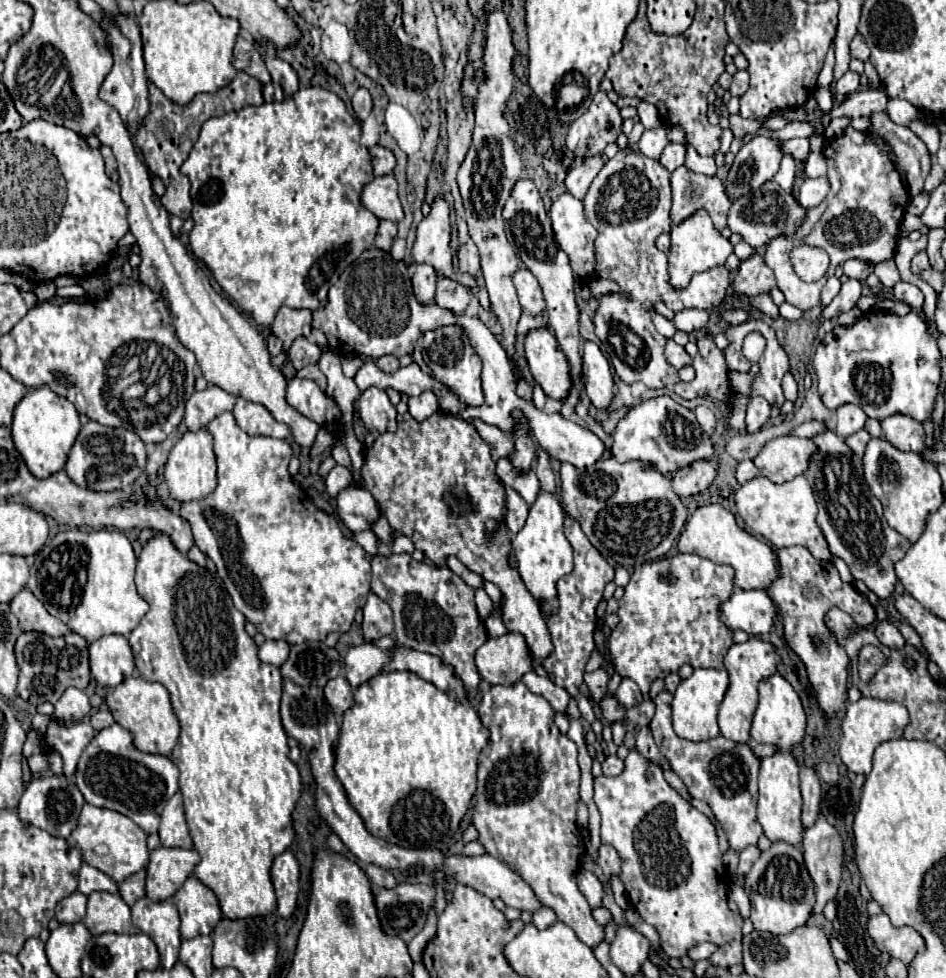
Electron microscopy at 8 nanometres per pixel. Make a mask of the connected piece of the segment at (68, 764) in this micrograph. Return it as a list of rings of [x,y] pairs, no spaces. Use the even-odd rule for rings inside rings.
[[[51,719],[51,723],[47,725],[47,735],[43,735],[43,739],[47,737],[45,739],[47,747],[63,759],[65,775],[73,777],[73,773],[77,769],[77,761],[79,761],[83,749],[93,739],[93,735],[95,735],[95,729],[89,723],[79,721],[79,723],[65,727],[57,719]]]

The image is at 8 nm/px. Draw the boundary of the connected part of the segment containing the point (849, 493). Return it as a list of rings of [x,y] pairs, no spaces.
[[[827,427],[821,435],[811,437],[811,441],[817,445],[817,451],[809,461],[805,477],[819,507],[819,529],[831,553],[849,565],[853,579],[861,579],[879,599],[887,599],[897,583],[893,565],[905,557],[911,543],[887,525],[879,499],[867,489],[861,459],[851,453],[835,429]]]

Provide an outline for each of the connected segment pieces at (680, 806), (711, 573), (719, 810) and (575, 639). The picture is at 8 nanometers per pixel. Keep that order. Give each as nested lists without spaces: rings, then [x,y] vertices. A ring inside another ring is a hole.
[[[631,749],[625,757],[625,769],[619,777],[601,775],[595,779],[595,803],[601,813],[601,843],[617,849],[621,857],[619,877],[629,895],[629,903],[649,925],[657,929],[661,947],[669,957],[683,957],[691,947],[705,941],[725,945],[741,939],[743,919],[733,915],[727,907],[731,879],[721,863],[723,855],[717,847],[715,827],[665,781],[659,765]]]
[[[675,555],[657,559],[637,567],[631,581],[625,587],[625,595],[619,601],[619,625],[611,631],[607,649],[613,659],[613,667],[621,677],[631,677],[641,693],[647,695],[655,679],[677,671],[683,663],[691,667],[723,667],[723,655],[733,645],[733,633],[719,619],[719,607],[733,593],[733,569],[727,565],[717,565],[695,555]]]
[[[665,689],[655,697],[655,717],[651,719],[651,733],[663,757],[667,759],[669,767],[683,779],[691,797],[705,801],[715,819],[721,823],[731,849],[741,851],[749,845],[757,845],[757,839],[763,835],[761,825],[755,817],[757,807],[757,773],[759,773],[759,759],[753,755],[749,745],[735,743],[725,739],[723,735],[695,743],[677,737],[671,725],[671,701],[673,695]]]
[[[561,503],[561,507],[565,511],[563,531],[565,531],[565,537],[569,539],[569,543],[573,545],[575,567],[573,567],[573,571],[569,575],[565,575],[563,579],[559,579],[559,583],[557,583],[557,591],[559,591],[557,593],[559,613],[547,617],[547,627],[549,627],[549,633],[551,633],[551,641],[555,645],[555,651],[553,651],[553,655],[549,655],[543,661],[543,667],[547,669],[547,673],[549,673],[549,677],[551,677],[553,683],[557,683],[559,687],[567,689],[567,693],[577,699],[579,709],[581,709],[581,717],[585,721],[593,723],[595,721],[595,713],[593,713],[591,701],[579,693],[579,685],[583,683],[585,665],[589,661],[589,655],[595,649],[595,643],[593,643],[593,631],[595,631],[595,623],[597,623],[595,609],[597,609],[597,603],[603,599],[605,585],[609,581],[613,581],[613,567],[589,543],[589,539],[583,533],[581,525],[573,517],[569,517],[569,513],[567,513],[567,509],[565,509],[563,503]]]

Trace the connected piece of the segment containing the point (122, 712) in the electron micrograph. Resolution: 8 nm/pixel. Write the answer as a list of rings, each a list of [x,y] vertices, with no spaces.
[[[129,677],[107,695],[107,705],[115,721],[133,735],[133,745],[145,753],[157,753],[169,757],[179,739],[179,719],[175,717],[169,701],[169,693],[159,683],[149,683],[143,677]]]

